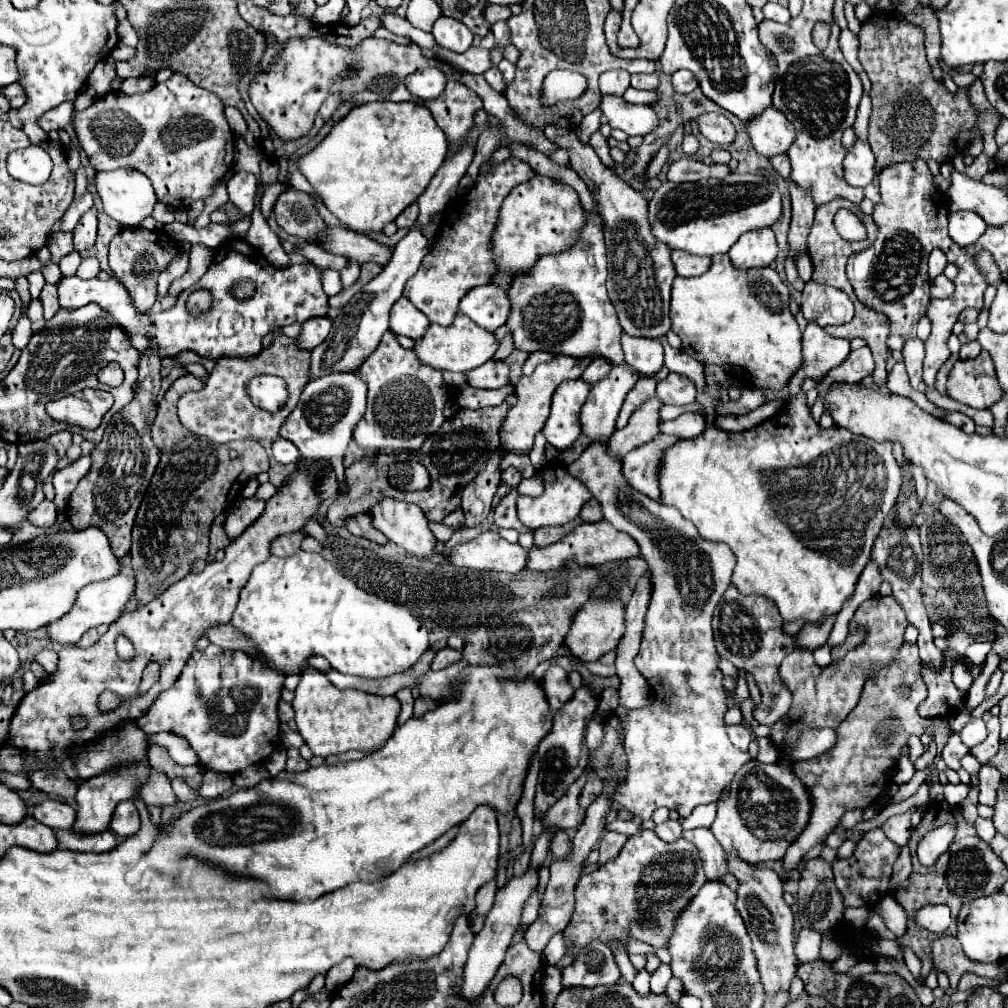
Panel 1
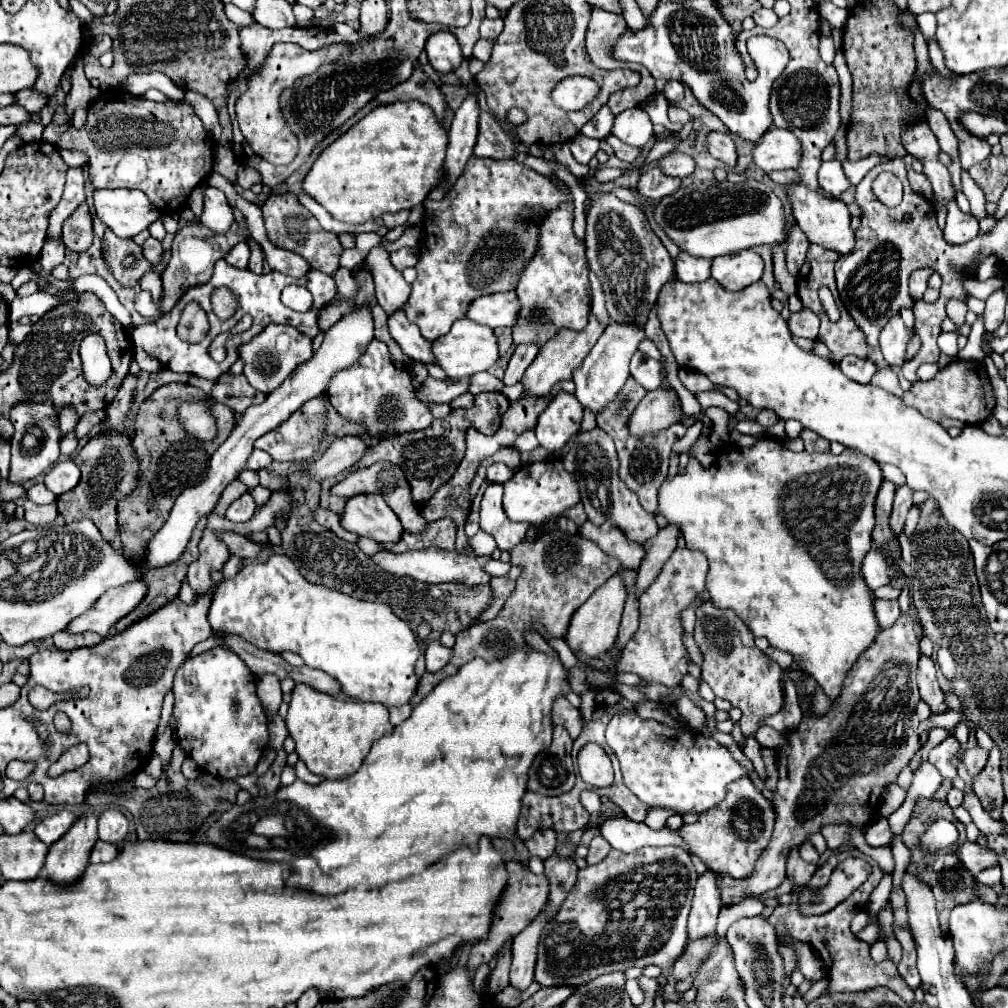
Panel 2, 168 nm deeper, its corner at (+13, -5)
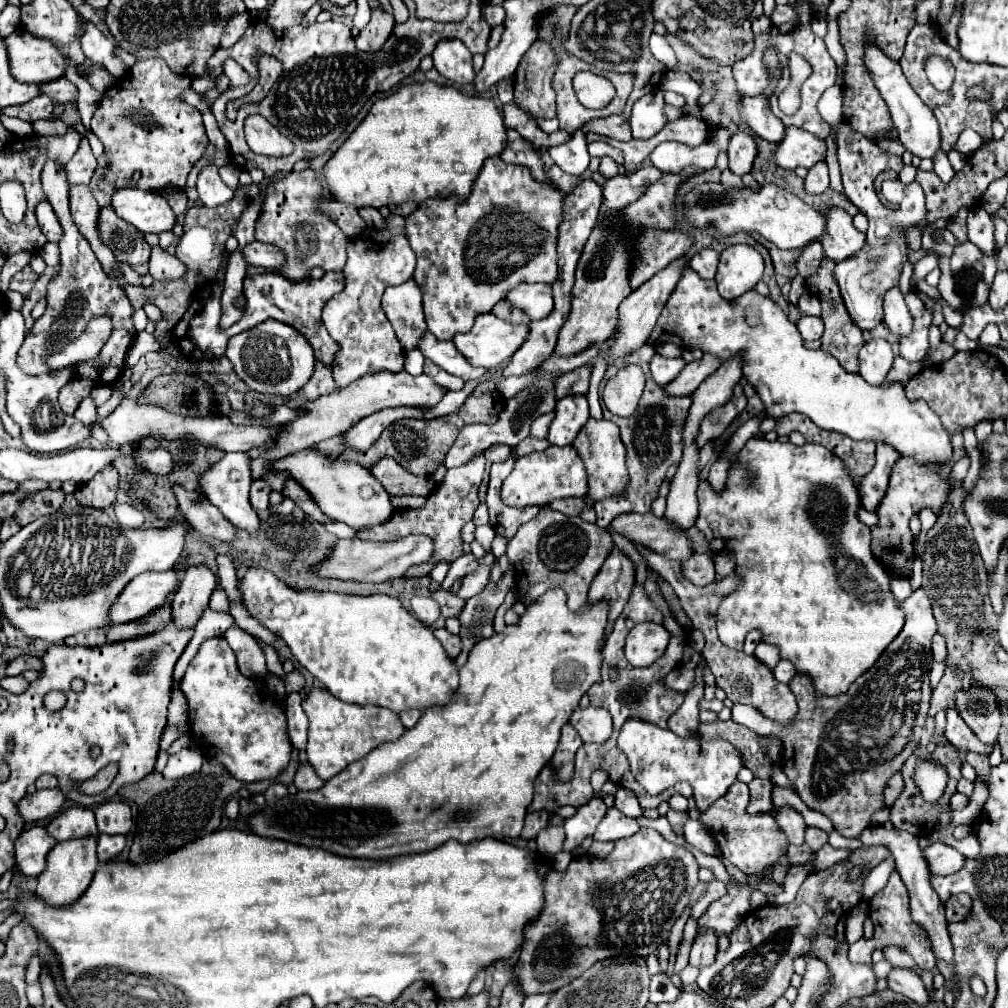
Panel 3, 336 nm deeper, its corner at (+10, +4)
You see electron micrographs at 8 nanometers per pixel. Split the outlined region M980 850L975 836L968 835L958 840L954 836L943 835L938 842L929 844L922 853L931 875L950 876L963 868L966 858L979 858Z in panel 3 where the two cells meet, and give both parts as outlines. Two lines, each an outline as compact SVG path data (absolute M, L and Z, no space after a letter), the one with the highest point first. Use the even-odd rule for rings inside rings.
M968 835L966 838L957 839L954 836L941 836L939 838L940 843L946 844L956 848L961 855L965 858L976 859L979 858L979 851L981 850L979 841L975 836Z
M933 842L923 850L923 857L931 875L950 876L959 872L964 866L965 857L952 846Z

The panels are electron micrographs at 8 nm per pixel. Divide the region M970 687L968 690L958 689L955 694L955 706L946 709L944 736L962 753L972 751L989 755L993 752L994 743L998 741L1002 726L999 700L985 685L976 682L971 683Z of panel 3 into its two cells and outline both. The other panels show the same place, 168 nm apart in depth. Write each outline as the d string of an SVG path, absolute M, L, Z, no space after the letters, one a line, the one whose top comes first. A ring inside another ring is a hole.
M976 682L971 683L970 687L968 690L956 691L954 700L956 712L983 744L994 744L998 741L1002 726L999 700L985 685Z
M955 707L946 709L944 736L962 753L972 751L989 755L993 752L994 744L983 744L978 736L971 731L971 728L965 724L965 721L960 718Z

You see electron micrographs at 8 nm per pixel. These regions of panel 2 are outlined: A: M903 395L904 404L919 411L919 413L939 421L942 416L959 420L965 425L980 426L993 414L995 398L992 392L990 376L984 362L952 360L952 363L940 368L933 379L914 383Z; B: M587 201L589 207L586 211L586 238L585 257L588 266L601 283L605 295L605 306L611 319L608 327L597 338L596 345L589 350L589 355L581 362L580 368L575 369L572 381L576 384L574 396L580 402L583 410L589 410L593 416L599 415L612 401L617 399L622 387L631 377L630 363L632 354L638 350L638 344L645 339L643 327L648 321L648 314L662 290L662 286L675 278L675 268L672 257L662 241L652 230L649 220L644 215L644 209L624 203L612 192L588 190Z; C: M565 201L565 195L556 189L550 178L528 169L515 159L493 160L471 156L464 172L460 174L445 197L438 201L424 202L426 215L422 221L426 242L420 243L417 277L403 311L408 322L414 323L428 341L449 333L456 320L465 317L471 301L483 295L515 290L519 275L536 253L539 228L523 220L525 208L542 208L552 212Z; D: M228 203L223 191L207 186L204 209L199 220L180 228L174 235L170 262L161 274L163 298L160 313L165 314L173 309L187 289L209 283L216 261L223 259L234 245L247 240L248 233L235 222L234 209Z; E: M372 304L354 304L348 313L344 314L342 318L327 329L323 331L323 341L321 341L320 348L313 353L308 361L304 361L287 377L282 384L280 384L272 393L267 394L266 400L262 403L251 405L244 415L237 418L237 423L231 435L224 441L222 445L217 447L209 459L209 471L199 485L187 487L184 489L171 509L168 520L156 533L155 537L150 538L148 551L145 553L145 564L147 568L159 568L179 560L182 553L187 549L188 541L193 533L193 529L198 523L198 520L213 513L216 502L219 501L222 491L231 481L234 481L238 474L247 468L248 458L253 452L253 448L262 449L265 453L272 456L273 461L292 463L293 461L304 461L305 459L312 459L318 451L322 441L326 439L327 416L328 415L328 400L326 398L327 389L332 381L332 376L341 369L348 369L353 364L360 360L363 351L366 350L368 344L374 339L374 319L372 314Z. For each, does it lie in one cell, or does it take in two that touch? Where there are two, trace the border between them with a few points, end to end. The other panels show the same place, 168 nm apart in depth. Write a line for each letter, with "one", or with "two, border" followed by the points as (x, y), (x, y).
A: one
B: two, border (611, 322), (636, 324), (642, 328)
C: one
D: two, border (197, 221), (212, 233), (227, 231), (234, 221)
E: two, border (325, 396), (320, 395), (306, 400), (285, 420), (265, 432), (253, 444), (254, 447)

